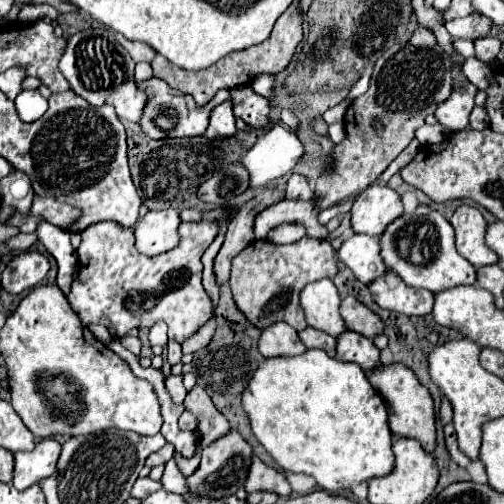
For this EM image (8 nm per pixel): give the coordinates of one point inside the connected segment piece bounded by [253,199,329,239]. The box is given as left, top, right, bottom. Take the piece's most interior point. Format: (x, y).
(285, 211)

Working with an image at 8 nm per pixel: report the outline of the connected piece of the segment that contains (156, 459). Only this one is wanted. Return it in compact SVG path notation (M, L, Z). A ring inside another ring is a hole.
M165 445L163 449L159 449L157 453L153 453L149 459L147 459L147 467L157 467L157 465L165 465L171 457L173 457L173 447L171 445Z

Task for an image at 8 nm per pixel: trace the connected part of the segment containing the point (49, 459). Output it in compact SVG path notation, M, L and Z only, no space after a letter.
M43 439L29 453L15 453L15 477L13 485L19 491L39 483L41 479L51 477L57 469L57 459L61 453L61 445L55 439Z

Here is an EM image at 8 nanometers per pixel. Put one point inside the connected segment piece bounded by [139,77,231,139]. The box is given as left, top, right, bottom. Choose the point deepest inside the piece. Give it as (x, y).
(168, 113)

